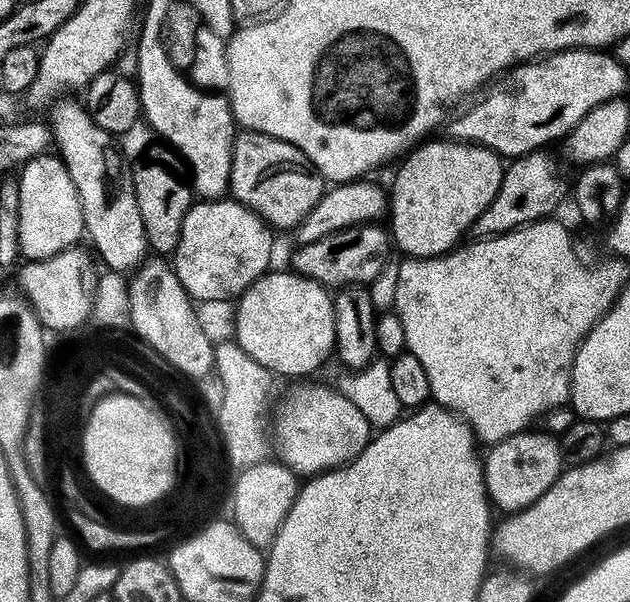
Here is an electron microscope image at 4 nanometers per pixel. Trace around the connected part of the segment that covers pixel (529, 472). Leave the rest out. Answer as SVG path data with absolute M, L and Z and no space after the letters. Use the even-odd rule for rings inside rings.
M537 428L522 430L520 434L512 434L507 440L492 443L488 447L489 455L483 458L485 468L485 491L489 493L489 501L501 512L526 510L535 500L542 498L555 484L555 480L563 469L561 443L549 434L540 434Z

